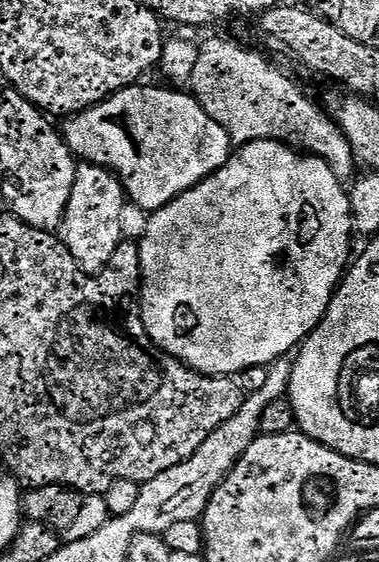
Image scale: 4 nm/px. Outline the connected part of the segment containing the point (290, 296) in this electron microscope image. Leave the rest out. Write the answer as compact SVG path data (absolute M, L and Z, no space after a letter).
M250 141L241 144L237 149L240 150L237 153L235 150L217 173L211 173L208 176L207 188L220 189L217 197L212 197L209 201L200 201L199 188L189 189L187 193L179 193L168 205L163 205L149 216L152 218L144 229L144 238L139 238L138 241L140 270L144 276L138 304L139 316L142 318L145 331L150 335L153 343L167 351L171 357L177 357L189 369L196 369L200 373L209 375L240 375L236 373L242 372L243 369L252 369L255 365L267 367L280 357L289 356L308 334L313 333L320 326L320 320L326 315L354 257L352 198L345 182L336 176L336 172L327 163L315 155L299 157L296 154L299 152L283 141Z

